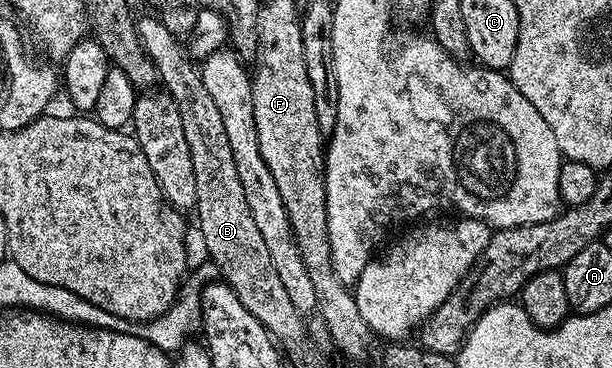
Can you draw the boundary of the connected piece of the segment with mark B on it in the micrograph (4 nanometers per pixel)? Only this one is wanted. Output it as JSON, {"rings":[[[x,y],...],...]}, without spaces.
{"rings":[[[140,16],[137,28],[141,43],[159,72],[159,85],[171,95],[181,113],[182,130],[189,143],[197,181],[193,213],[199,216],[199,233],[204,247],[211,252],[208,253],[210,260],[215,262],[222,280],[231,286],[237,299],[245,303],[245,311],[252,313],[284,350],[305,352],[309,349],[305,318],[293,307],[265,248],[265,239],[261,239],[261,231],[257,231],[257,223],[253,223],[253,215],[249,215],[249,203],[245,203],[245,190],[237,176],[237,163],[233,163],[225,123],[221,120],[221,111],[217,111],[217,103],[213,103],[213,95],[205,88],[202,68],[187,58],[184,42],[171,33],[158,16]]]}

